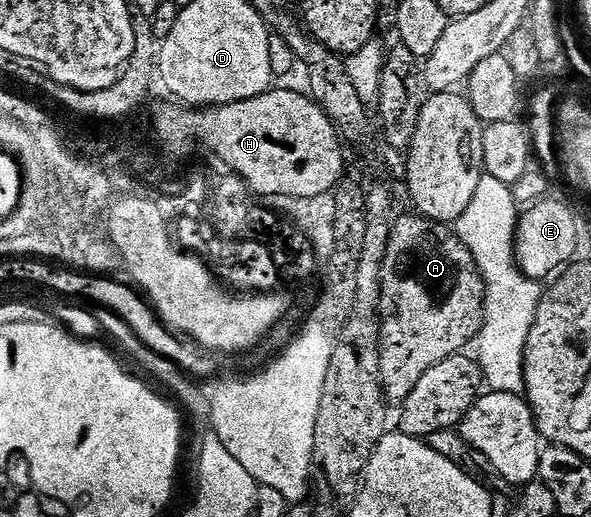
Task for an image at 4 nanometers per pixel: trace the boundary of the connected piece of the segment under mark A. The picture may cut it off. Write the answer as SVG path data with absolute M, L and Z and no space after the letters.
M416 213L409 214L406 218L401 218L398 222L392 223L389 231L389 243L385 259L381 265L381 293L379 297L379 372L381 373L381 388L385 391L385 397L390 403L400 404L407 396L411 396L411 388L419 384L423 372L427 372L435 364L447 360L453 354L462 353L466 349L465 345L472 343L478 334L481 333L483 321L483 311L485 309L485 274L477 267L477 262L471 256L471 252L457 239L456 233L449 228L433 228L437 230L429 231L431 227L430 219L418 216Z

